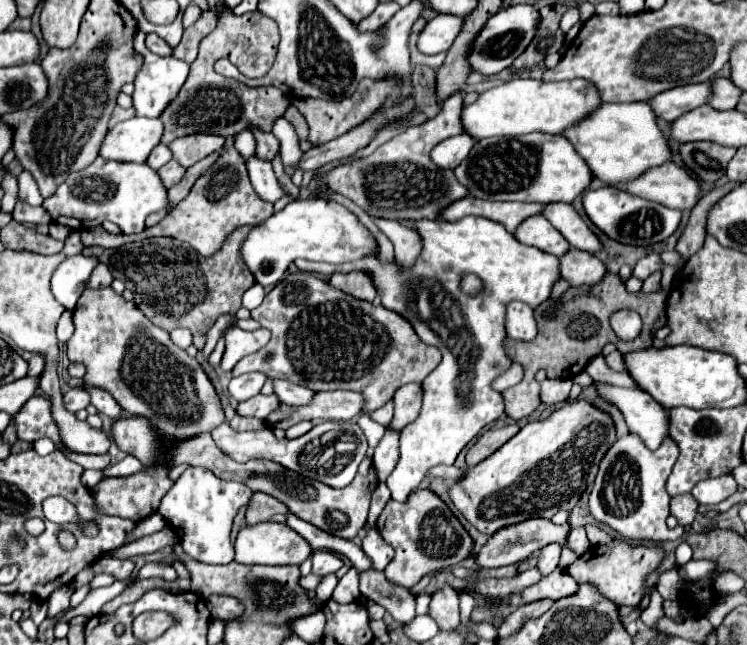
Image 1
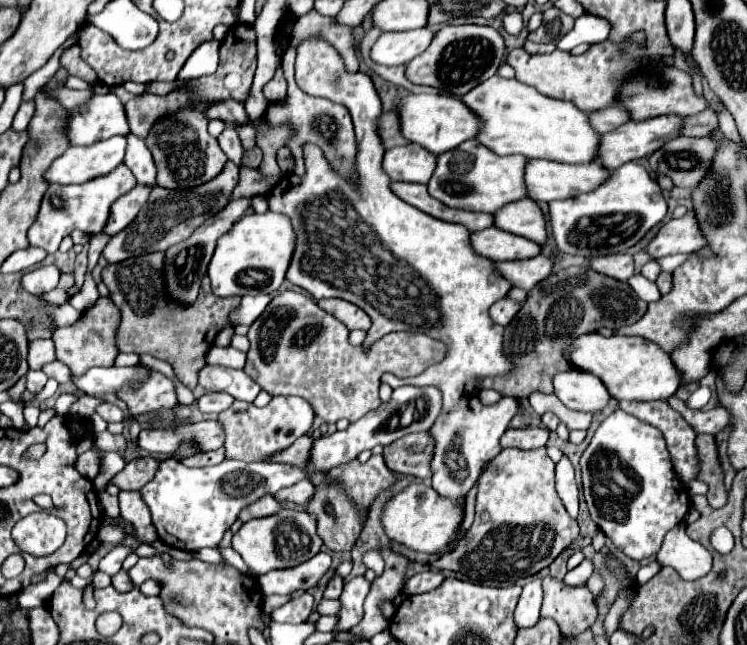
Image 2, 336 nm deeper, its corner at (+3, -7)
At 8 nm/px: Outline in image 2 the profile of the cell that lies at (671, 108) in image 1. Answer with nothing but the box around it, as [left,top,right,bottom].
[589,103,631,133]

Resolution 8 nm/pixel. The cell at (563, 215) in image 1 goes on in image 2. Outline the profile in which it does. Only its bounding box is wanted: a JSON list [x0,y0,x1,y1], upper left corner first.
[495,199,547,245]

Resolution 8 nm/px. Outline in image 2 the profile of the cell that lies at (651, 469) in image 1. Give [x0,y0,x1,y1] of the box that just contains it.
[579,409,689,561]

